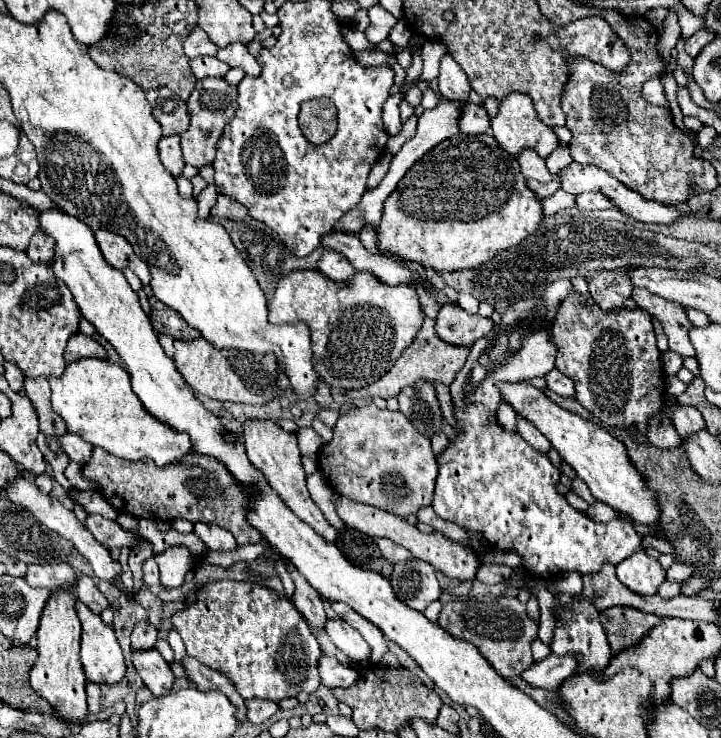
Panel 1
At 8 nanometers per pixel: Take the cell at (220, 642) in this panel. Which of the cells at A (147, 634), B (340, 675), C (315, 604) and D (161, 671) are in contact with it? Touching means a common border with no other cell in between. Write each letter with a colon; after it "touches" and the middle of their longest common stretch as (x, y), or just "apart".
A: apart
B: touches (317, 670)
C: touches (300, 613)
D: apart

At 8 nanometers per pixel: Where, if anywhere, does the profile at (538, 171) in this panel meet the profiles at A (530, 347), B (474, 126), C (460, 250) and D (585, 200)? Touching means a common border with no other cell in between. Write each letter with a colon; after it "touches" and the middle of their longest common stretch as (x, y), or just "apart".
A: apart
B: apart
C: touches (520, 168)
D: apart

